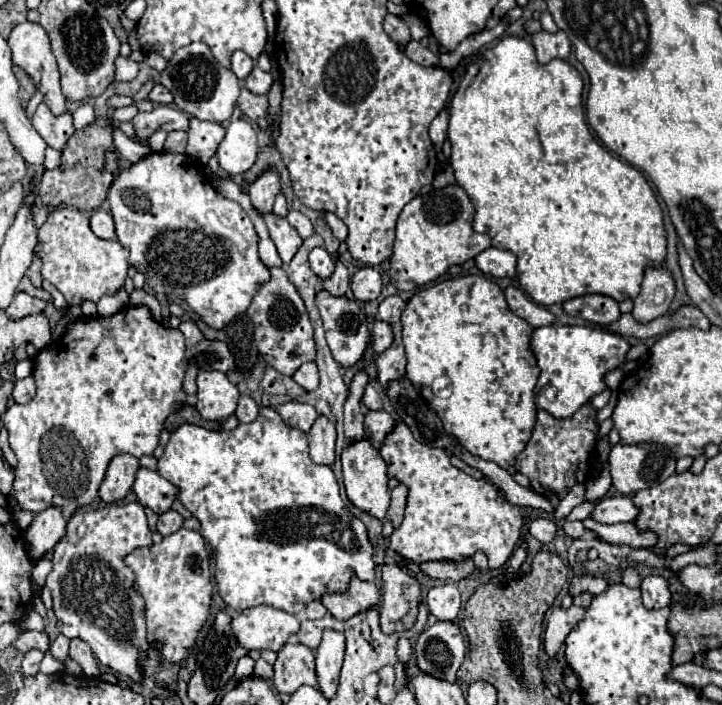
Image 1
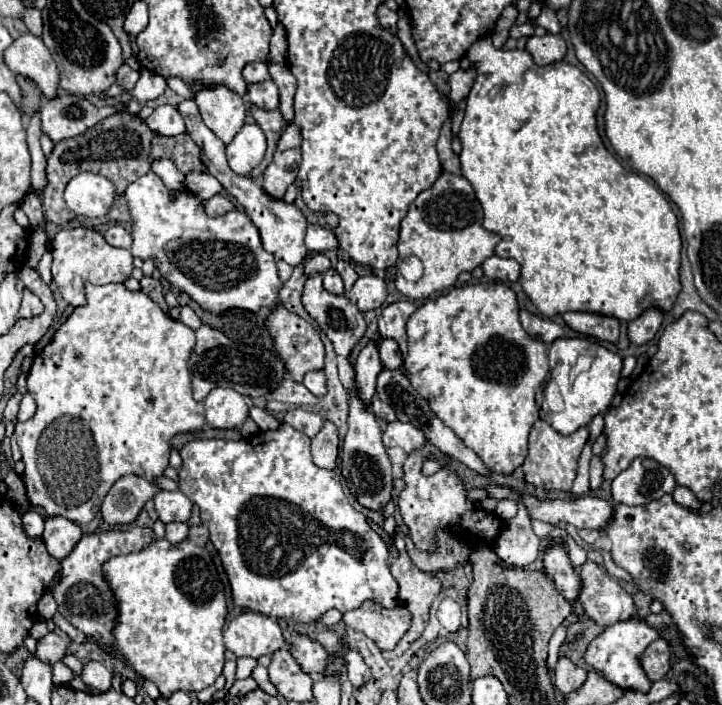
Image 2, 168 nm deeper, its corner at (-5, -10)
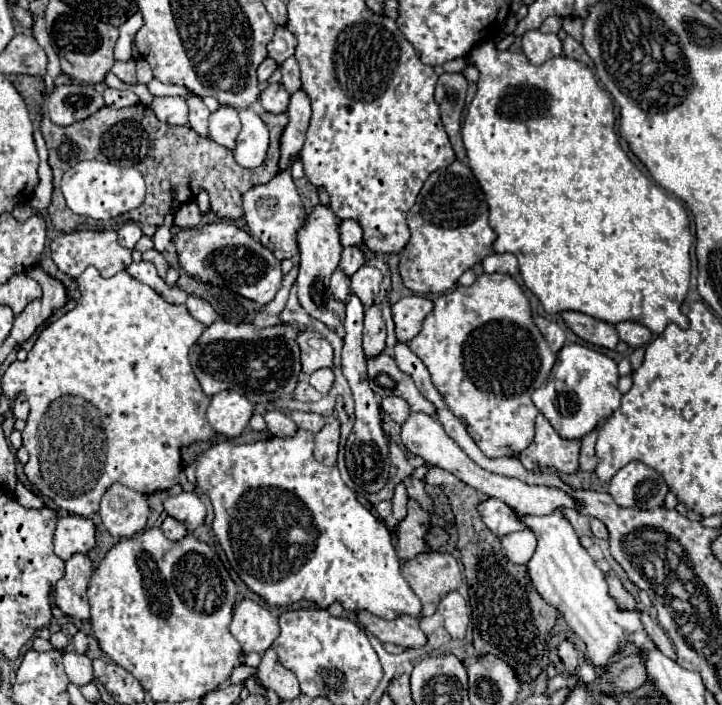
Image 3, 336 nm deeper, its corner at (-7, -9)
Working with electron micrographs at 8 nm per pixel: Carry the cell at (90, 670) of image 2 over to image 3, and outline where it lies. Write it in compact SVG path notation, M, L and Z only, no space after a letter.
M66 651L64 653L64 669L74 685L86 685L94 681L94 669L92 669L92 659L88 655L80 655L76 651Z

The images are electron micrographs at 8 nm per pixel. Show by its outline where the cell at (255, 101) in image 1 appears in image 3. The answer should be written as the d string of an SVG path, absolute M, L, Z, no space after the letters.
M134 105L124 109L112 109L104 107L96 117L88 117L88 121L78 121L76 125L58 127L48 121L48 117L42 119L40 131L44 135L46 147L48 147L48 161L54 171L54 193L52 203L48 207L48 215L52 225L58 231L74 231L74 213L66 207L62 193L58 191L62 175L76 163L84 159L96 159L106 161L120 167L134 167L138 169L146 179L146 203L142 203L136 211L128 211L128 221L142 223L142 225L160 225L164 221L164 213L172 205L172 191L170 187L176 185L176 193L180 203L190 201L198 195L200 189L208 191L212 211L218 217L238 219L242 217L242 195L260 183L268 183L276 173L276 161L278 161L278 143L280 135L284 131L284 125L288 123L286 113L262 113L262 121L270 129L270 149L266 155L266 161L256 169L246 169L236 165L233 151L214 143L208 137L196 135L190 127L176 127L176 125L164 125L156 119L150 107Z

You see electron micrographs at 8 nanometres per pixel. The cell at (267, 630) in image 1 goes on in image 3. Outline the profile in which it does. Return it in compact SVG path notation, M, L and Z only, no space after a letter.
M244 599L234 609L230 633L240 643L244 655L252 651L264 653L280 635L280 625L276 613L272 613L270 609L256 601Z

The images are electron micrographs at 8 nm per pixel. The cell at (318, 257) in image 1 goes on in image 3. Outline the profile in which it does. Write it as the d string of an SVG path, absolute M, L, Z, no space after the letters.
M336 269L334 275L332 275L332 279L330 279L330 289L332 289L332 293L334 293L336 299L346 301L348 293L350 293L350 279L340 269Z

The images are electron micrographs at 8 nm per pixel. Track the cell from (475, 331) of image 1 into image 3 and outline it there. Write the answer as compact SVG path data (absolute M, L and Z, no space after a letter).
M484 273L470 287L458 285L456 289L442 293L434 299L432 313L424 319L422 331L408 347L422 359L432 375L434 387L444 397L444 403L462 421L468 435L486 457L496 459L520 455L532 443L538 409L534 407L530 395L550 375L556 355L532 323L530 303L522 287L510 275Z

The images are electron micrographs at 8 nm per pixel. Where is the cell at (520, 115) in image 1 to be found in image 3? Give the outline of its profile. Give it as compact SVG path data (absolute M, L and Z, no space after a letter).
M482 41L478 43L470 55L470 63L476 65L480 71L478 79L478 91L468 107L466 123L462 129L462 141L468 155L468 167L472 169L474 177L478 179L486 203L490 209L490 227L496 231L498 239L494 243L496 253L514 253L520 263L520 273L524 285L540 299L546 313L562 313L562 311L580 311L594 319L606 321L606 323L622 323L622 321L634 321L640 325L646 325L654 333L662 333L668 323L676 323L682 329L686 329L688 319L680 313L680 305L688 293L690 285L690 247L692 247L692 235L690 235L690 221L686 215L684 205L670 193L666 193L662 187L658 187L654 181L650 181L622 151L618 145L618 137L614 131L614 105L610 95L600 87L594 73L586 63L580 63L576 59L568 59L564 55L548 59L544 65L532 65L528 57L522 51L498 51L494 41Z

